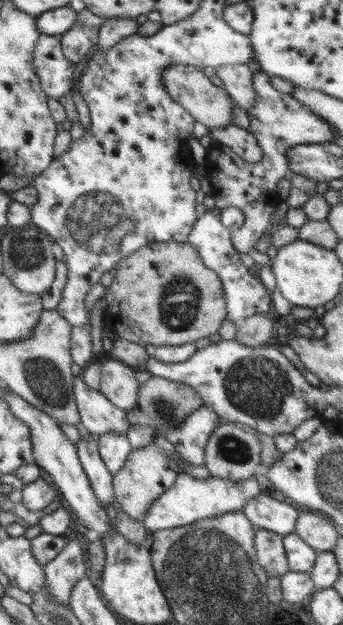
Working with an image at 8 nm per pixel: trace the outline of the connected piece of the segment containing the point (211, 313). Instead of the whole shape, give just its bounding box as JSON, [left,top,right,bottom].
[103,242,227,347]

